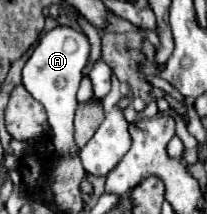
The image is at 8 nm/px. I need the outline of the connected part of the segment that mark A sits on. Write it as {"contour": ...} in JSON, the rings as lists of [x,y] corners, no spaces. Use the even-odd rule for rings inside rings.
{"contour":[[[59,24],[39,38],[37,46],[33,48],[23,68],[23,86],[35,100],[39,100],[45,106],[47,120],[51,126],[51,140],[61,156],[79,154],[77,144],[73,142],[73,116],[79,106],[75,94],[83,76],[83,68],[89,62],[89,54],[91,54],[91,44],[87,36],[79,30],[73,30],[71,26]]]}

